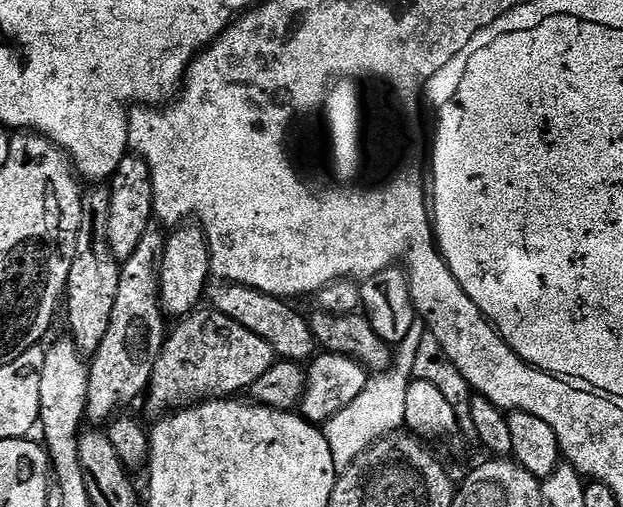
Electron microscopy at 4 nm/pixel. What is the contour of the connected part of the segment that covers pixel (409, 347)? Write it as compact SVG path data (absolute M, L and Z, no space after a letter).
M417 320L413 328L409 328L409 336L405 336L398 343L393 354L391 366L383 374L368 377L365 388L361 388L361 396L353 400L353 404L345 404L337 416L333 416L329 423L329 441L333 450L333 464L336 468L342 467L343 438L351 442L355 438L358 430L375 430L375 438L383 438L387 434L394 434L402 431L405 426L405 392L409 384L413 381L414 360L417 357L417 348L421 345L421 338L424 334L425 326L422 321Z

